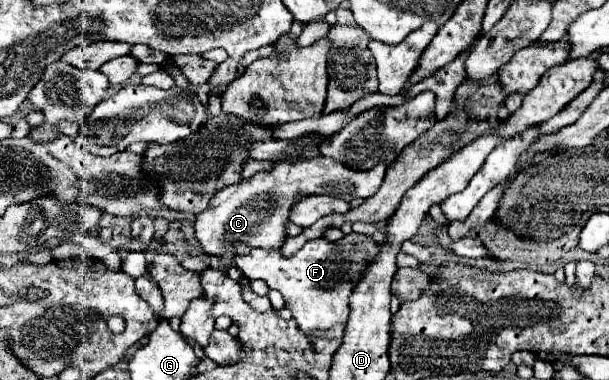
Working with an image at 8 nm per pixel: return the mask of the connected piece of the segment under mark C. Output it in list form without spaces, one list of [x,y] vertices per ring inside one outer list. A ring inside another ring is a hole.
[[[318,155],[314,159],[296,159],[296,161],[276,161],[270,171],[260,171],[250,179],[242,179],[234,185],[222,187],[214,193],[206,211],[198,213],[194,219],[194,237],[204,255],[216,257],[238,257],[240,249],[256,249],[264,247],[268,251],[276,251],[284,245],[286,225],[290,221],[292,205],[306,195],[332,195],[344,201],[352,201],[352,197],[368,199],[372,197],[388,171],[390,163],[382,157],[378,165],[368,171],[350,169],[332,161],[330,157]]]

